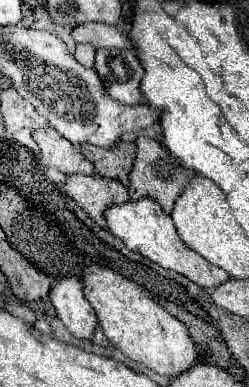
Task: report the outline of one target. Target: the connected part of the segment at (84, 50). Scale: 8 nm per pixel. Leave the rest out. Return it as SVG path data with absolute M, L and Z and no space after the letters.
M78 44L78 46L76 46L76 52L74 52L74 58L76 58L82 66L92 68L92 66L94 66L94 52L96 52L94 46L90 46L90 44Z

